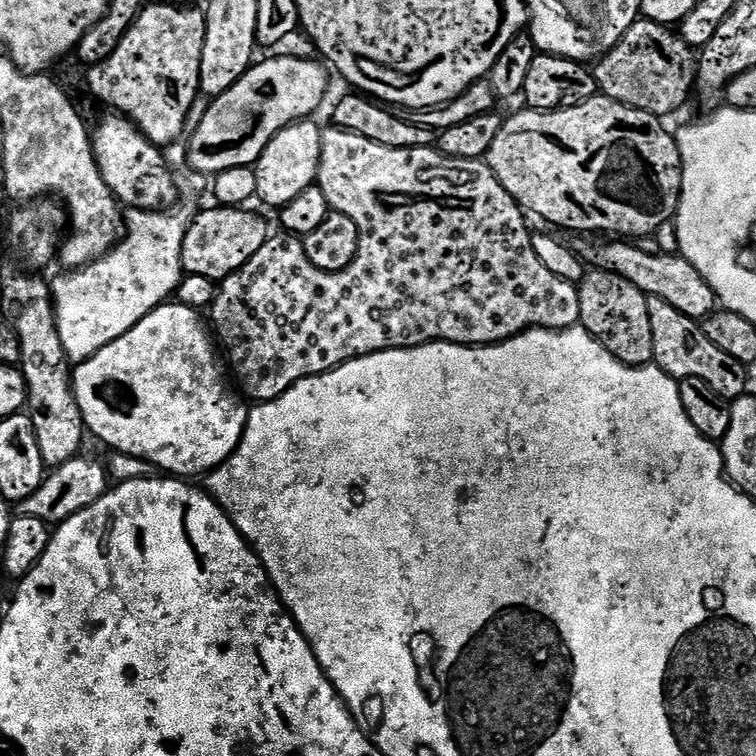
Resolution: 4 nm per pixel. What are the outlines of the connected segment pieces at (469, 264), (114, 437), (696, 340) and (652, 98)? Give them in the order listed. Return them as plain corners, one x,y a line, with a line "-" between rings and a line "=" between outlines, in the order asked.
328,126
323,129
324,137
322,138
322,158
320,159
320,175
318,183
322,194
326,194
326,202
329,209
334,212
341,212
350,218
354,218
354,226
358,226
358,234
360,242
358,246
358,254
354,258
354,262
346,270
341,272
323,272
318,270
318,266
314,266
314,262
310,262
310,258
306,258
306,250
304,249
304,241
301,237
290,236
287,234
269,235
268,241
262,246
262,250
258,250
258,254
254,254
254,258
250,258
250,262
246,262
246,266
242,266
234,274
230,274
226,279
219,281
218,291
215,293
215,299
210,305
210,313
212,312
212,320
210,316
210,324
214,329
215,339
218,341
219,347
222,349
223,355
226,357
227,363
230,365
231,375
234,377
235,383
238,385
239,391
243,393
249,401
263,402
265,400
273,400
284,393
287,388
294,386
299,380
305,380
307,376
320,376
324,372
334,370
338,366
342,366
351,360
357,360
363,356
369,356
375,352
385,352
386,350
394,350
395,348
417,348
423,344
466,344
469,346
487,346
490,344
501,344
503,340
511,340
513,336
521,336
523,332
528,332
531,328
545,328
546,330
566,330
567,328
575,328
580,323
580,289
577,285
566,282
562,278
558,278
558,274
553,274
547,266
538,258
532,245
533,233
528,232
528,224
526,213
523,208
517,204
515,198
510,194
506,194
506,190
502,186
502,182
498,182
498,178
494,178
494,174
490,170
490,166
484,160
467,160
466,158
450,158
446,153
437,150
435,147
430,148
391,148
390,146
378,146
378,142
370,142
370,138
362,138
358,134
350,134
346,130
335,126
=
179,302
160,304
152,312
146,314
133,329
128,330
126,334
122,334
120,338
114,339
114,342
110,342
108,346
103,346
102,350
98,350
88,361
77,363
72,368
72,393
78,402
78,410
82,410
85,429
91,435
93,432
113,453
130,455
145,460
152,464
153,469
164,474
171,474
176,478
196,478
192,476
200,476
203,472
205,474
215,472
217,468
224,465
236,453
236,447
242,442
242,434
248,425
249,405
245,403
241,393
234,387
233,381
226,371
225,361
218,351
217,341
206,323
205,317
203,320
200,316
203,315
189,305
=
648,297
650,306
650,330
654,333
655,367
661,368
667,376
675,376
677,381
686,378
702,378
718,394
722,394
729,402
737,400
749,391
749,369
738,358
730,358
723,350
718,350
710,338
706,338
703,327
686,314
674,310
670,302
662,302
662,298
=
643,18
636,20
626,34
606,55
595,61
596,87
603,95
614,102
622,102
631,108
646,110
661,118
668,118
671,112
676,112
688,100
692,92
692,84
697,83
697,53
680,36
679,31

